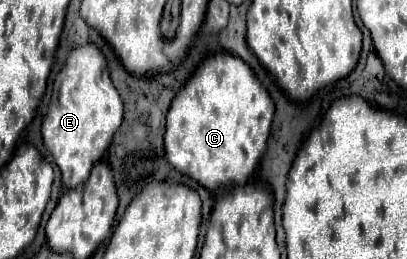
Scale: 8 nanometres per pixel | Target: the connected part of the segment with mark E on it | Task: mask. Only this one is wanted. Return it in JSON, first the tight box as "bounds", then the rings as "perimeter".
{"bounds":[42,43,122,187],"perimeter":[[[94,43],[74,47],[54,79],[52,99],[42,121],[44,145],[60,167],[66,187],[78,187],[88,181],[92,165],[104,155],[120,123],[122,99],[110,81],[102,51]]]}

